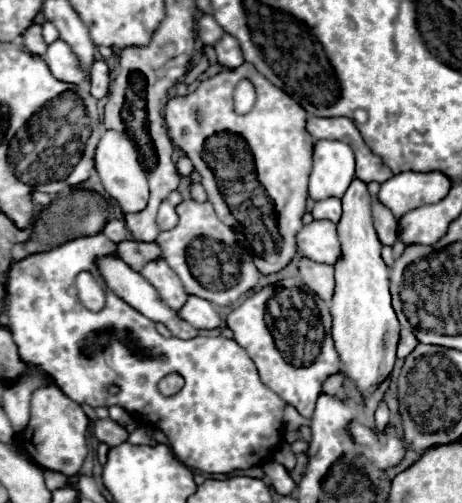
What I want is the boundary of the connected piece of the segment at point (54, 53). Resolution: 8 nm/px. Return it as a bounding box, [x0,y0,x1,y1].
[44,40,86,84]

